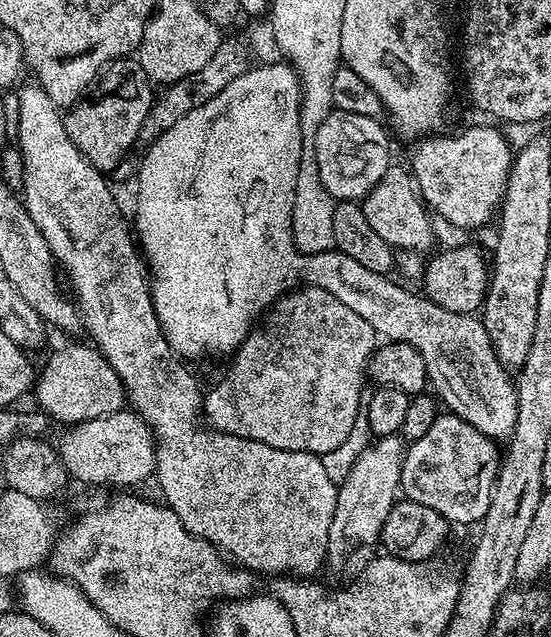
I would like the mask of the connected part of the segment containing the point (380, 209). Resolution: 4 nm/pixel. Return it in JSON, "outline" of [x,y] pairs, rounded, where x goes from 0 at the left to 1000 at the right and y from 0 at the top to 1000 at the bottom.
{"outline":[[[711,259],[681,289],[673,300],[655,316],[662,342],[668,344],[684,372],[695,374],[713,391],[730,391],[739,397],[770,397],[784,392],[782,381],[791,380],[789,358],[737,261]]]}

